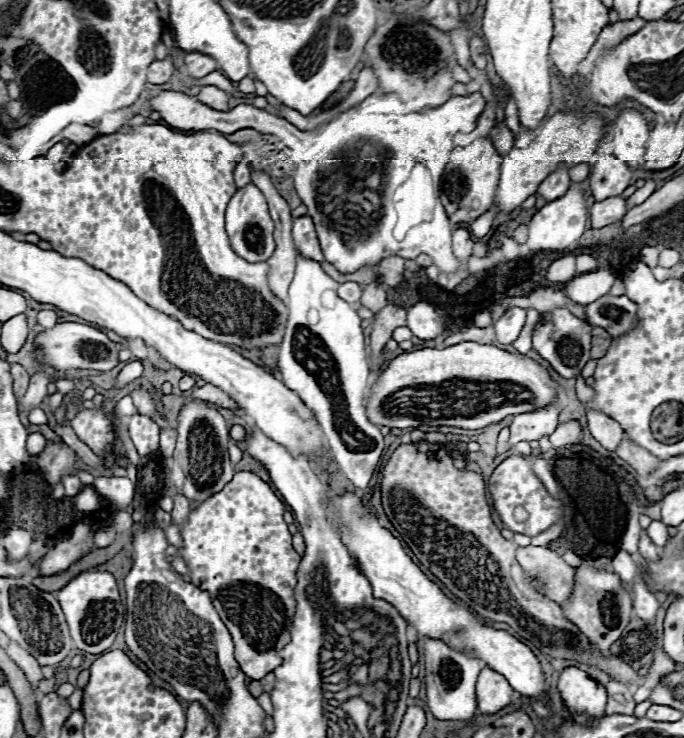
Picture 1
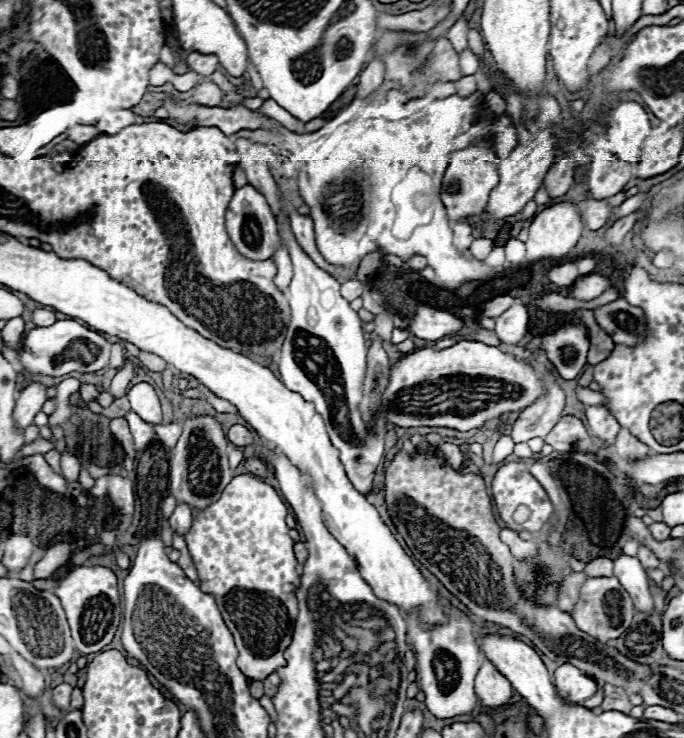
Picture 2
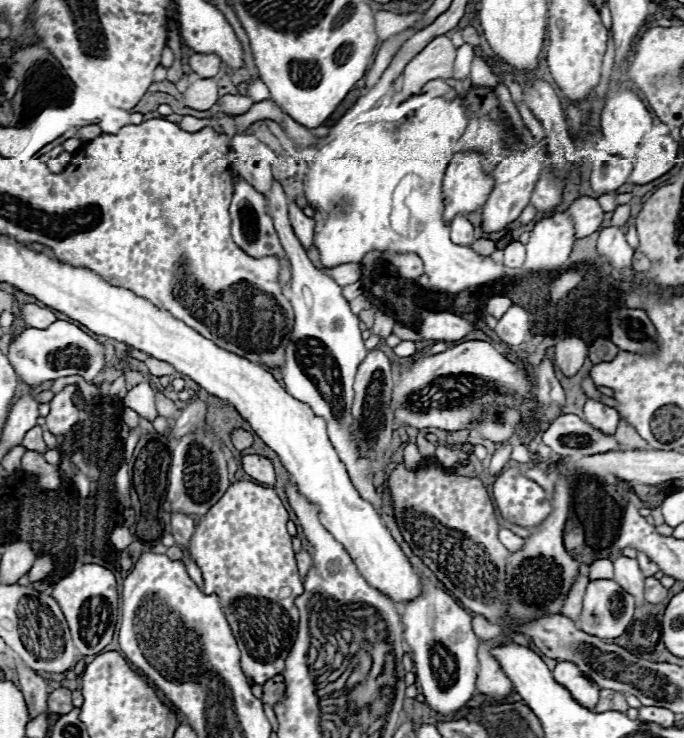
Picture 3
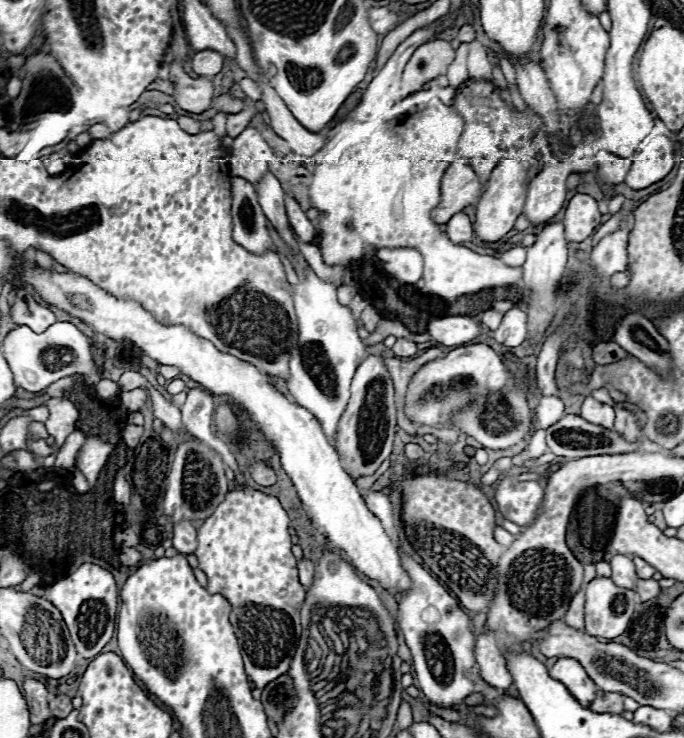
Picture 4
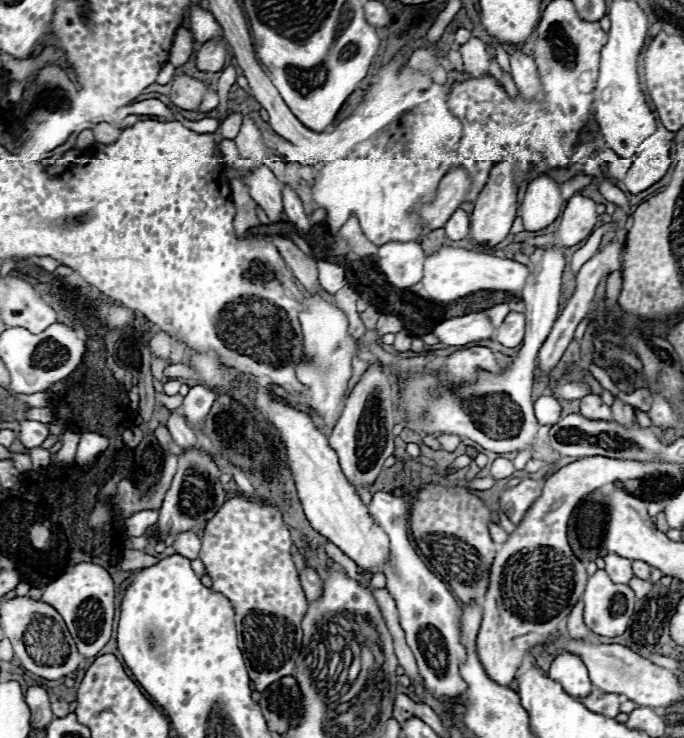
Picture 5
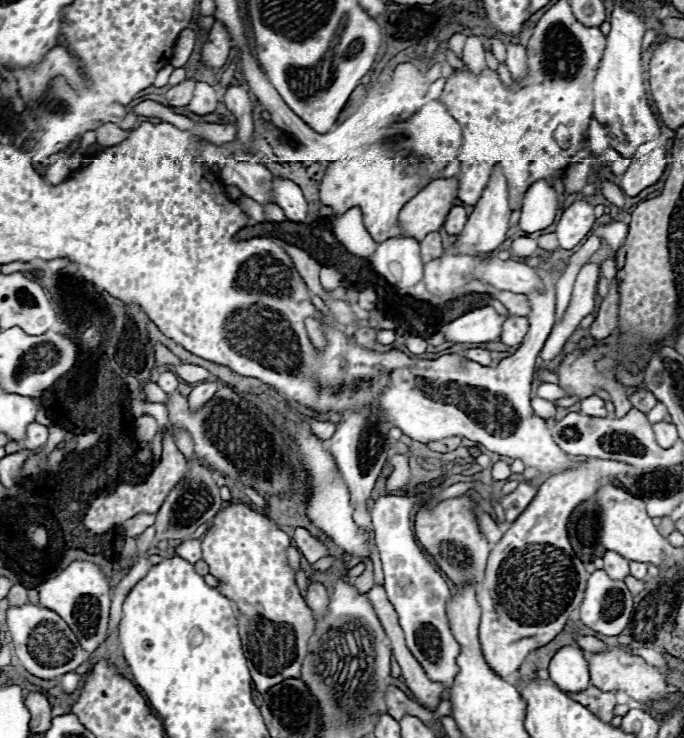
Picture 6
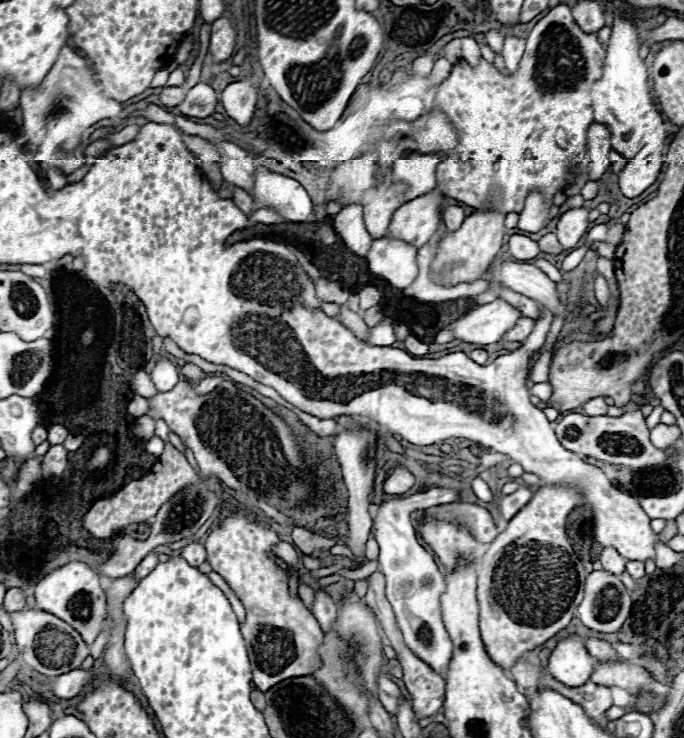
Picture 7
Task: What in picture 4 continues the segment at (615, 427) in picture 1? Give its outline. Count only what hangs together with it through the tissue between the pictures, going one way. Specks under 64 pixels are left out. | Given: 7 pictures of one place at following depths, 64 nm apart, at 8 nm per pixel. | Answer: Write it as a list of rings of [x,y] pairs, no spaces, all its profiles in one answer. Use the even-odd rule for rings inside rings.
[[[588,396],[582,404],[582,412],[580,416],[592,424],[600,424],[606,428],[614,426],[614,408],[608,404],[602,404],[598,400],[594,400],[592,396]]]

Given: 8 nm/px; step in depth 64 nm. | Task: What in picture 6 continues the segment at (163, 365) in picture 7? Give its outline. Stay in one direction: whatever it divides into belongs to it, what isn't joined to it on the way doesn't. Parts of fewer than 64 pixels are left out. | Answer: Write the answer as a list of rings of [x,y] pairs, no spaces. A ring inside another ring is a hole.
[[[162,368],[160,372],[158,372],[158,376],[156,376],[156,384],[164,390],[164,392],[174,392],[176,388],[178,388],[178,384],[180,384],[180,380],[178,380],[178,376],[170,370],[170,368]]]

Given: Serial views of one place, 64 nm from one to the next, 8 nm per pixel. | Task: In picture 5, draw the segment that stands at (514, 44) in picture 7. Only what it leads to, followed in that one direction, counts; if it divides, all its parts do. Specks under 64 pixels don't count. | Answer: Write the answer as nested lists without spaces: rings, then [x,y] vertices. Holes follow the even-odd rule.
[[[508,48],[512,78],[522,96],[532,96],[538,90],[538,70],[530,56],[526,56],[520,48]]]

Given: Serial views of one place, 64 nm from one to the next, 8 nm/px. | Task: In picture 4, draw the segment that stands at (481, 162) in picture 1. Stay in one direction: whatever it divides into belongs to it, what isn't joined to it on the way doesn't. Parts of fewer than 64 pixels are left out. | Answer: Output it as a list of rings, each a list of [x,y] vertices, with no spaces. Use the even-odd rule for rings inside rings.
[[[454,160],[442,178],[442,200],[438,208],[434,208],[432,220],[436,224],[446,224],[450,216],[462,212],[466,206],[474,206],[482,192],[484,184],[478,182],[472,166],[462,160]]]

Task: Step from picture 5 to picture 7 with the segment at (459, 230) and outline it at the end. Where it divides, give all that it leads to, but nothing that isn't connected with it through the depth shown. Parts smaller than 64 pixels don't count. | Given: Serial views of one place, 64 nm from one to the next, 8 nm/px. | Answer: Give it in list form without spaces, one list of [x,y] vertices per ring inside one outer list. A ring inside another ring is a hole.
[[[442,206],[442,222],[446,230],[458,230],[464,220],[464,210],[460,206]]]

